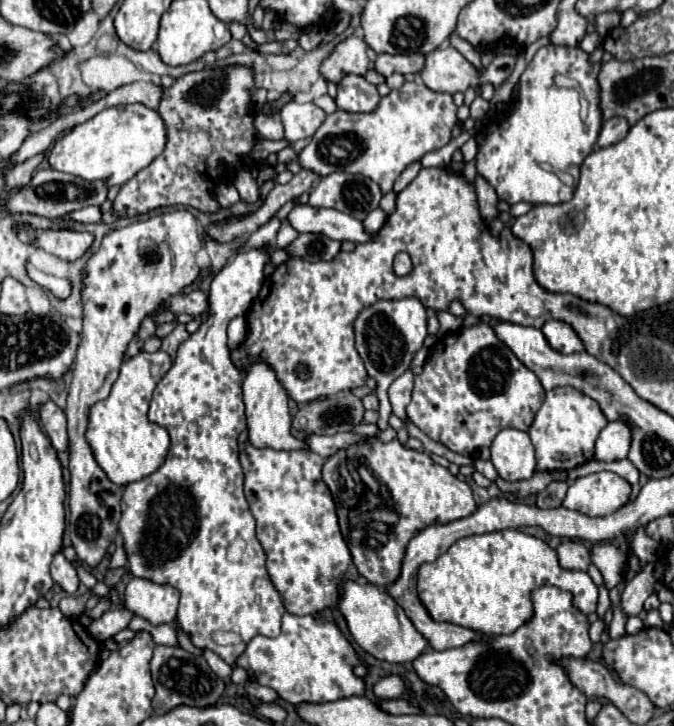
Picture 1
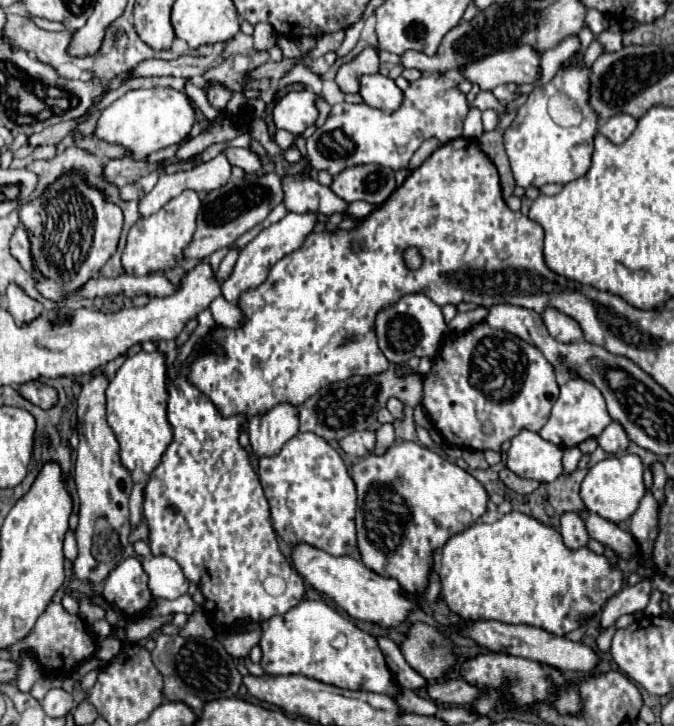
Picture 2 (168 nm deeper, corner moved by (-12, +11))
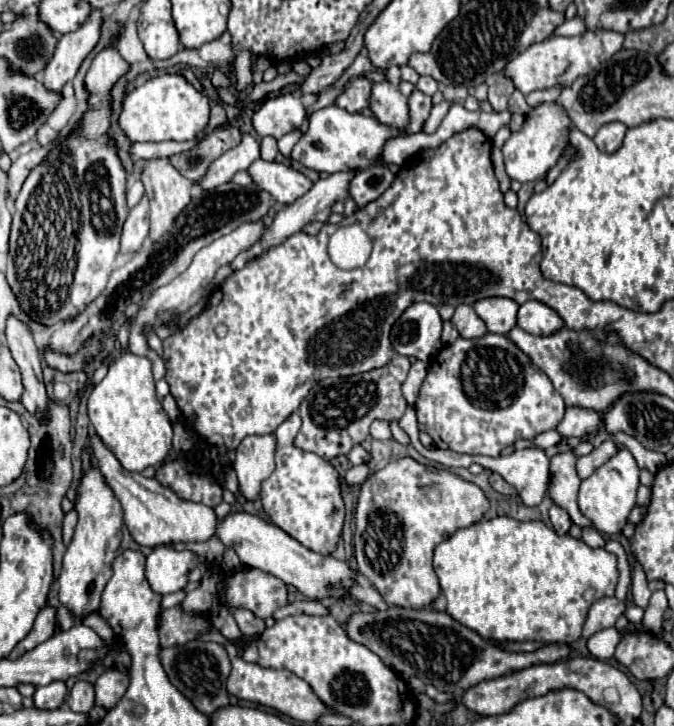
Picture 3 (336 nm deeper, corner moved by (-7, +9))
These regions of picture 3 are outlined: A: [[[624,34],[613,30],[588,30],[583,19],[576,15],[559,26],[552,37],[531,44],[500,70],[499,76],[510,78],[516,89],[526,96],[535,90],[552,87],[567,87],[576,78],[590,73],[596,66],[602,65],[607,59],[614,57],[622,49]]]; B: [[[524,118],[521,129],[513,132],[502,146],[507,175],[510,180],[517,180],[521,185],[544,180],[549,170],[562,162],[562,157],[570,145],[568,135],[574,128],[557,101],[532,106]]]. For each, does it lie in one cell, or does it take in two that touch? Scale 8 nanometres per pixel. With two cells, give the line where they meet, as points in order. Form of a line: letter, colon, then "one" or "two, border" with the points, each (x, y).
A: two, border (586, 31), (582, 34), (571, 36), (553, 35)
B: one

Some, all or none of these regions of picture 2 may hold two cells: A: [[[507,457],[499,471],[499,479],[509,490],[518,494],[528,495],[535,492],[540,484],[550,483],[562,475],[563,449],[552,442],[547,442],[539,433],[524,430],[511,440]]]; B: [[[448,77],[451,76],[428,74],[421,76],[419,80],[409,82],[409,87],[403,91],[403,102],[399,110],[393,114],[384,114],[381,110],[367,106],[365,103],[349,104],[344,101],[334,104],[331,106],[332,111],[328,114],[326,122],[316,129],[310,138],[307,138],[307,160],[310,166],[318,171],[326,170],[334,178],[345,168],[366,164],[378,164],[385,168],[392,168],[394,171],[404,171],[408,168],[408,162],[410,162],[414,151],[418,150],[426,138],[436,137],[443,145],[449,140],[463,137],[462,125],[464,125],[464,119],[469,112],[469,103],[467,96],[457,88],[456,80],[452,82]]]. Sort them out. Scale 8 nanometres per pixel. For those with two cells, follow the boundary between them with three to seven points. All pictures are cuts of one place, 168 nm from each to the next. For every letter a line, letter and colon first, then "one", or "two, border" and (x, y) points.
A: two, border (502, 465), (521, 477), (533, 479), (540, 483)
B: one

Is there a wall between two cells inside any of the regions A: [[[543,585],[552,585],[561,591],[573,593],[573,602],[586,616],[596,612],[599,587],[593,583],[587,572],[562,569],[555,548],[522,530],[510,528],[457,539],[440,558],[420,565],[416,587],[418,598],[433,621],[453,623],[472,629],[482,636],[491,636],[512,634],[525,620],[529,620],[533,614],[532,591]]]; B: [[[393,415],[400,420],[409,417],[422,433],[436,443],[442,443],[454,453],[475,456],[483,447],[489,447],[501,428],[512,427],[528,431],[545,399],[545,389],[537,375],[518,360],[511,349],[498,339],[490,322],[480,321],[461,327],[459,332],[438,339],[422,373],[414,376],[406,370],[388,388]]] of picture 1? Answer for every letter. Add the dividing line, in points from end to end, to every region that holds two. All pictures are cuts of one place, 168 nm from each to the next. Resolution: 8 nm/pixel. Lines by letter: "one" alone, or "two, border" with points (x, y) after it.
A: one
B: two, border (415, 376), (410, 400), (405, 407), (407, 416)

